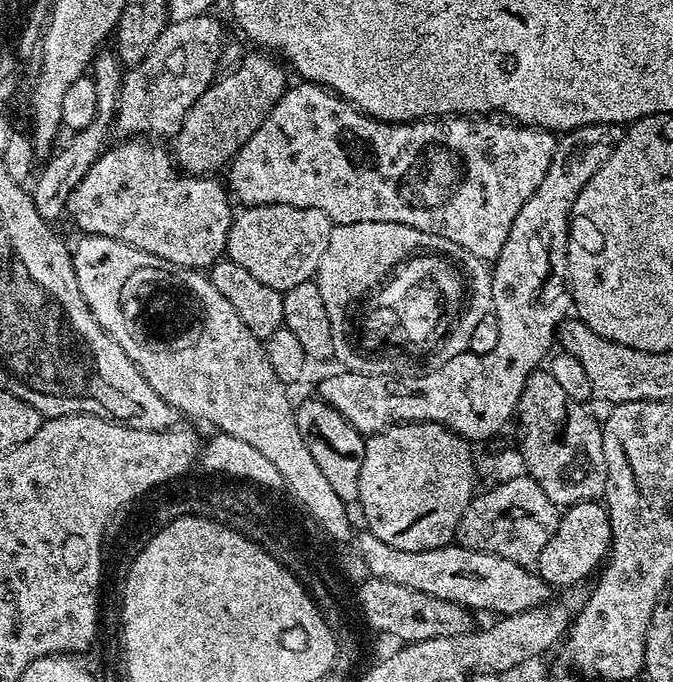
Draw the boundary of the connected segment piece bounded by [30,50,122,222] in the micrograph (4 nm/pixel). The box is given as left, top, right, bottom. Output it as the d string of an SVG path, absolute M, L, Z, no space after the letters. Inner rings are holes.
M97 51L96 55L92 57L90 65L90 75L94 84L94 98L96 99L96 113L93 121L81 132L71 133L67 137L69 140L64 145L61 143L47 157L49 160L45 162L44 169L40 173L38 173L39 171L35 173L34 182L36 180L36 185L30 188L30 195L38 214L45 222L53 222L52 220L58 219L60 215L62 217L65 215L70 194L78 186L78 182L82 182L82 178L92 169L92 163L100 157L106 146L104 139L108 136L108 128L110 132L113 127L117 96L120 93L122 65L116 59L115 51L104 51Z

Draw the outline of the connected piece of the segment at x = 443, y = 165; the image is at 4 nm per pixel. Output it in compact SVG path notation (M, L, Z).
M296 82L296 85L285 87L282 98L266 114L262 126L250 134L250 142L238 150L231 164L227 165L228 182L226 188L231 199L237 205L253 208L263 204L285 204L295 208L309 208L323 214L325 221L333 225L341 224L390 224L401 229L413 228L413 233L421 237L437 236L456 248L461 248L468 256L476 260L495 261L497 254L502 250L506 238L510 234L510 226L522 210L522 206L532 197L538 182L546 174L546 166L550 166L550 158L554 147L554 140L549 133L543 130L533 130L523 126L515 126L510 122L491 124L488 118L429 118L423 122L409 122L406 124L386 124L365 116L355 107L349 106L347 101L321 88L318 84Z

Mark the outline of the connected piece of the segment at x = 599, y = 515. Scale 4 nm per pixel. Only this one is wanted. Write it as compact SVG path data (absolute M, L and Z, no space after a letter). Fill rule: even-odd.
M595 499L583 500L581 504L574 504L571 508L563 509L562 515L556 521L556 529L552 532L552 537L542 547L542 552L535 560L535 571L553 589L568 590L579 585L580 580L584 580L591 574L592 570L601 565L610 551L610 541L612 529L608 527L608 513Z

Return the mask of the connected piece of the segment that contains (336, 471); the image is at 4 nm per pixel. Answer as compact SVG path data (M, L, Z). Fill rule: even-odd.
M320 400L306 402L294 412L294 424L301 433L315 465L321 471L328 485L338 498L344 494L351 495L356 488L357 476L360 473L359 454L364 451L364 440L361 433L345 422L340 412Z

